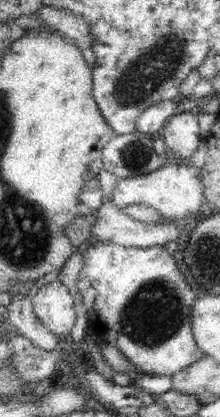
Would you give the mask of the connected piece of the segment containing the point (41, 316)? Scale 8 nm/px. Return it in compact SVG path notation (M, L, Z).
M62 281L46 283L32 297L33 313L55 335L70 334L76 321L73 298Z

